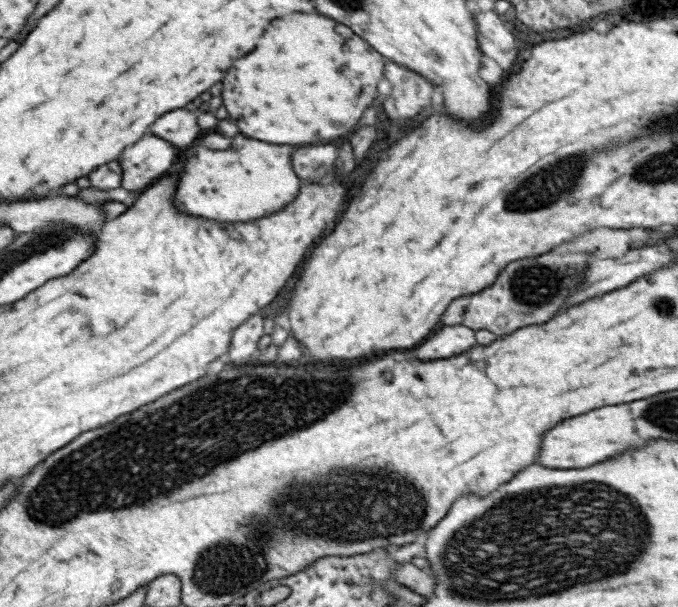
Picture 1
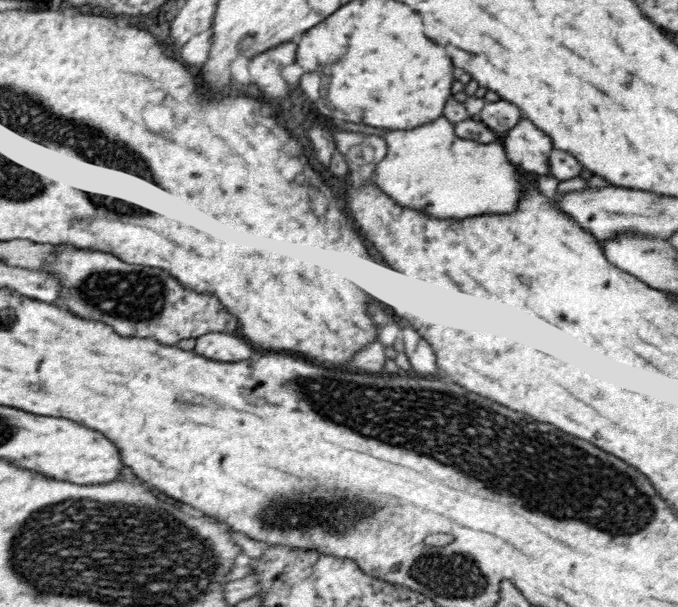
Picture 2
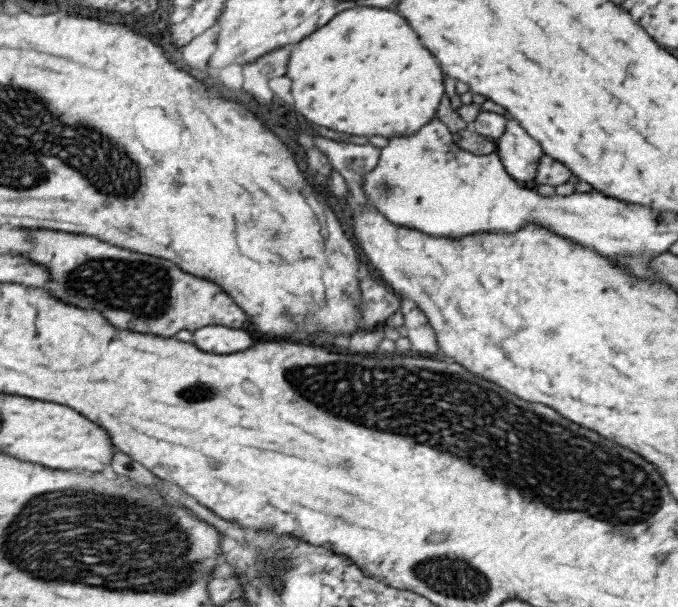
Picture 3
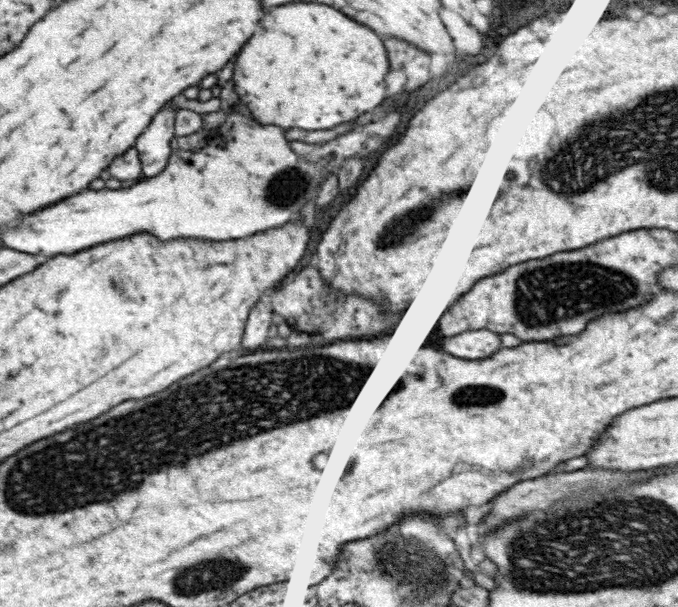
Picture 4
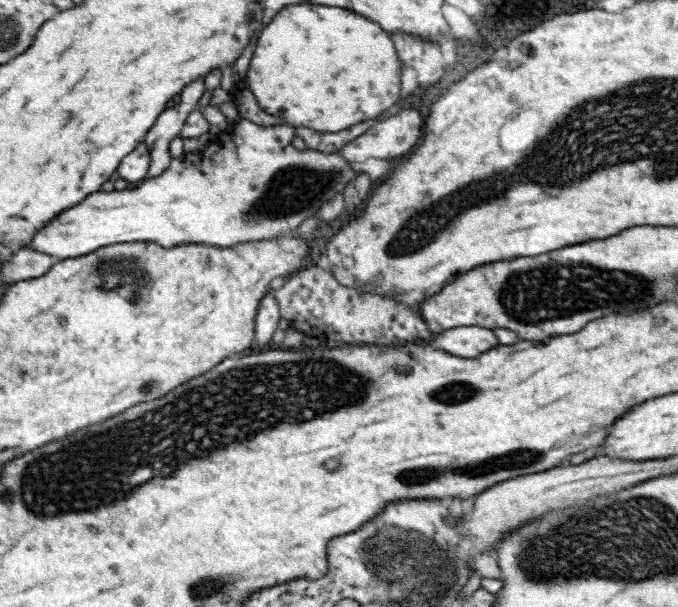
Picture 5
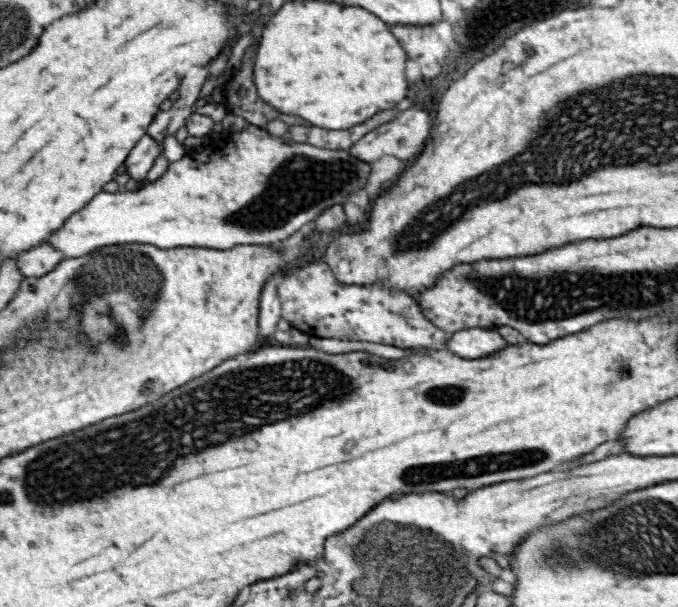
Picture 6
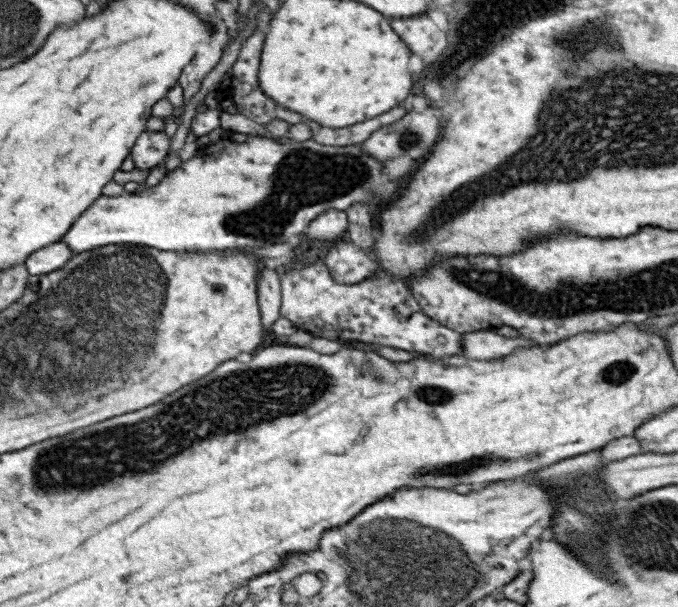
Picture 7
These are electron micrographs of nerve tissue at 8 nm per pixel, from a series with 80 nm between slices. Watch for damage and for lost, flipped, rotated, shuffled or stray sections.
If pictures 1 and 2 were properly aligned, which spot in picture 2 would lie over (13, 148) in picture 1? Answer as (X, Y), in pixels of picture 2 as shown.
(667, 139)

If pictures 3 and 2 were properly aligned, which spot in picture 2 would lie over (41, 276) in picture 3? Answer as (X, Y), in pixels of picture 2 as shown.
(36, 290)

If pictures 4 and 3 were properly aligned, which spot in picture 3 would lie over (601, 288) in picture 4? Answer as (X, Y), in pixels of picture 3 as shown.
(82, 285)

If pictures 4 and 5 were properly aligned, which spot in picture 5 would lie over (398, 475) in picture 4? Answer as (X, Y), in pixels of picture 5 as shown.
(391, 472)

